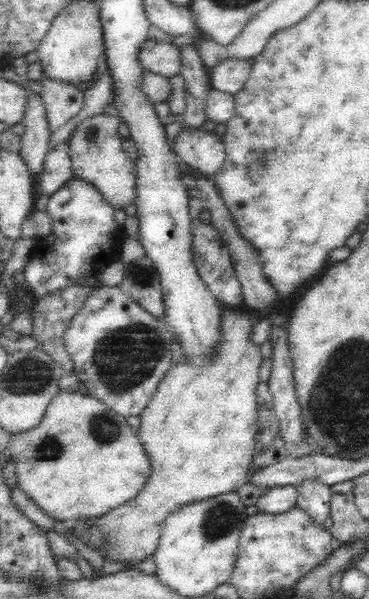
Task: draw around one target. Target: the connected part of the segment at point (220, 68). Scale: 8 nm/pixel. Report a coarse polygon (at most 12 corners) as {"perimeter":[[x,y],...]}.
{"perimeter":[[229,58],[209,70],[213,89],[234,95],[251,61]]}

